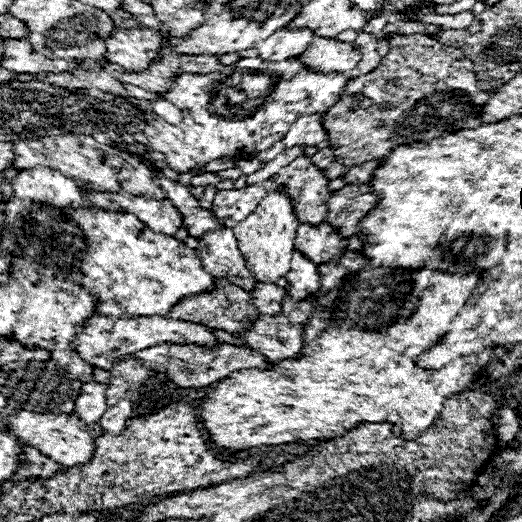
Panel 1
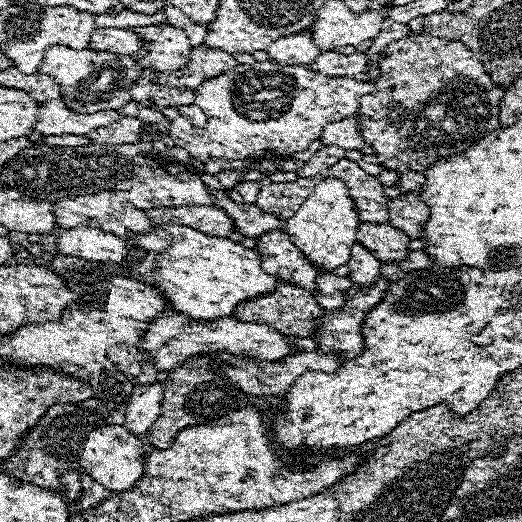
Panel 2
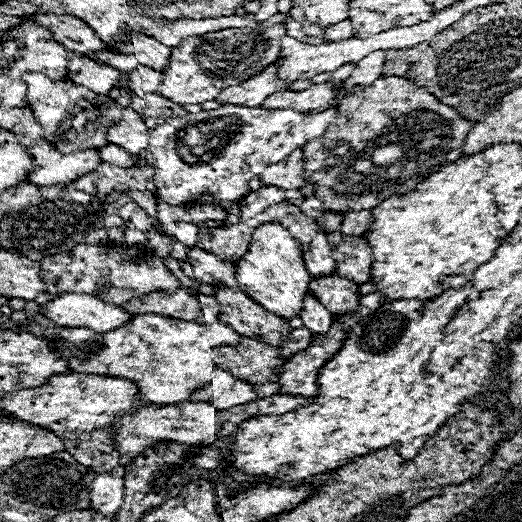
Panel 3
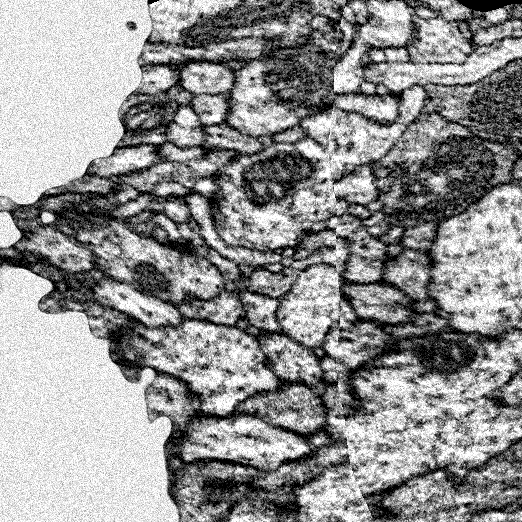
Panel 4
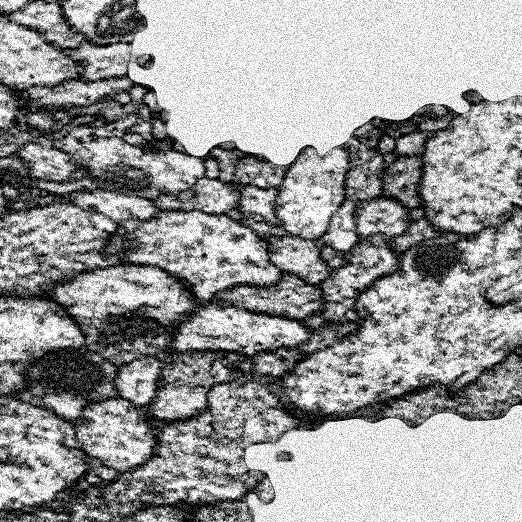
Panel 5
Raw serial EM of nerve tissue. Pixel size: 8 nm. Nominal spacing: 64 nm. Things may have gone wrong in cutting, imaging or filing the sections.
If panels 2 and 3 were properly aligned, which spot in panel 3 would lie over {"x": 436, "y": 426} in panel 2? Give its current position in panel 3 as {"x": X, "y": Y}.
{"x": 377, "y": 473}

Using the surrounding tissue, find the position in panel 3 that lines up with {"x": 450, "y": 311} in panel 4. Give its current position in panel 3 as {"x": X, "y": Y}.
{"x": 393, "y": 282}

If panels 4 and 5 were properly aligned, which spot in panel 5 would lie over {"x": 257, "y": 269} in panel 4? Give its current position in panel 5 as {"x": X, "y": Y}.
{"x": 240, "y": 157}

